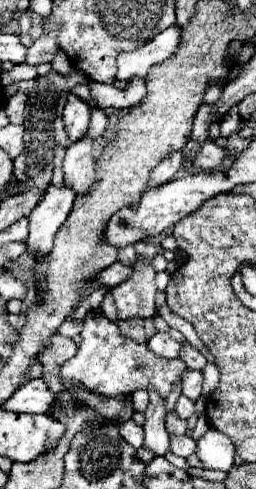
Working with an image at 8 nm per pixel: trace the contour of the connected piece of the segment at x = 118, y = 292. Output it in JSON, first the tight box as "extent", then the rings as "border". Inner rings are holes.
{"extent":[111,260,157,320],"border":[[[137,260],[133,264],[135,272],[127,282],[117,284],[111,294],[117,304],[117,316],[121,320],[129,318],[153,318],[155,316],[155,274],[157,270],[153,268],[151,262]]]}

